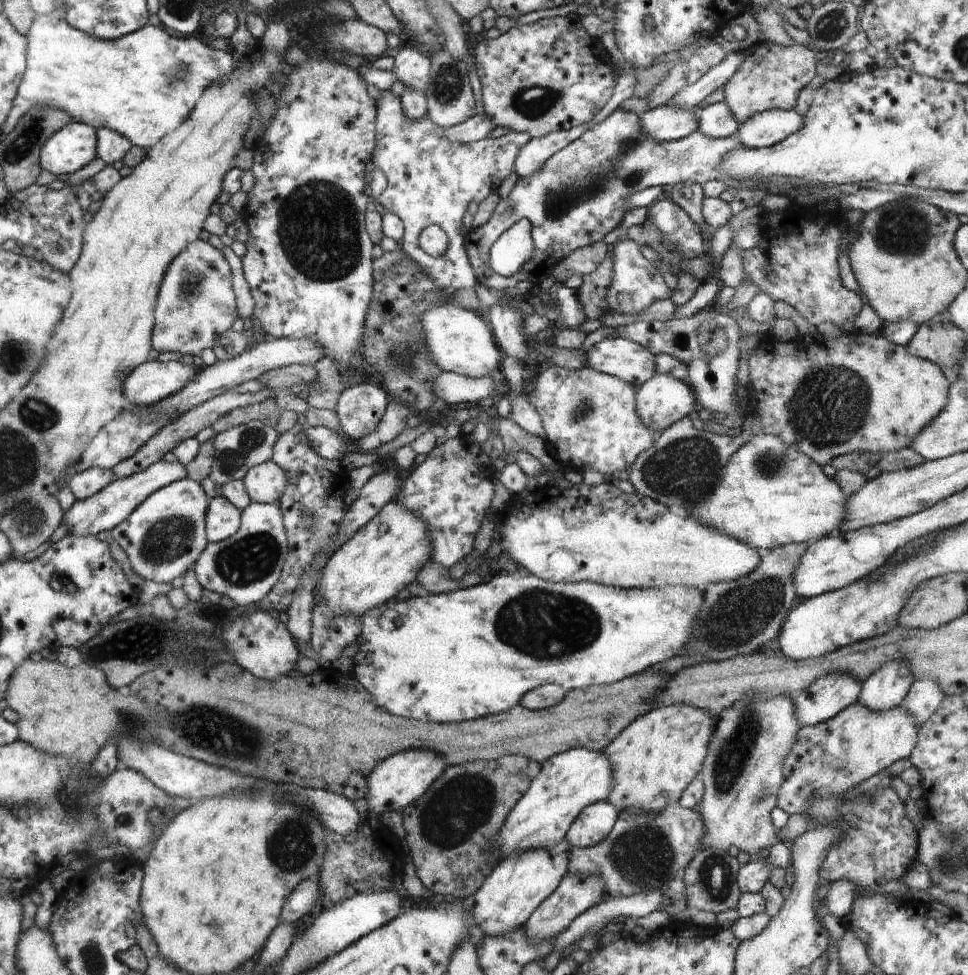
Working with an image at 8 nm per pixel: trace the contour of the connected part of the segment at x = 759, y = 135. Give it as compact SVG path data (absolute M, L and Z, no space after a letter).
M770 109L739 124L737 138L744 147L761 149L782 142L802 126L803 116L795 109Z

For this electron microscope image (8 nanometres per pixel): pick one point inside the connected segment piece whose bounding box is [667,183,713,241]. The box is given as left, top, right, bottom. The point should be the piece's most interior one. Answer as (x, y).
(689, 196)

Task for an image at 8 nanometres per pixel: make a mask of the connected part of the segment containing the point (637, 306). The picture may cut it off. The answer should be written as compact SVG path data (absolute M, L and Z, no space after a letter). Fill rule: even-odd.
M622 237L613 246L613 277L612 284L608 287L606 295L607 308L610 311L613 310L615 312L616 310L620 310L620 312L624 312L627 315L637 315L644 308L648 308L650 304L656 302L656 300L671 298L673 290L662 278L657 264L647 260L640 253L640 247L637 242L626 237ZM624 293L629 294L632 301L628 308L621 309L618 302L618 295Z

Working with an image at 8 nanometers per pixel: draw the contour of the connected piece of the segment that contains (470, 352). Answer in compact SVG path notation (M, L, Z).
M452 303L437 304L423 314L421 323L433 362L436 361L443 371L472 378L492 378L492 372L501 368L500 362L506 356L498 348L497 340L494 340L492 332L488 330L488 324L480 316L476 316L474 311L454 306Z

